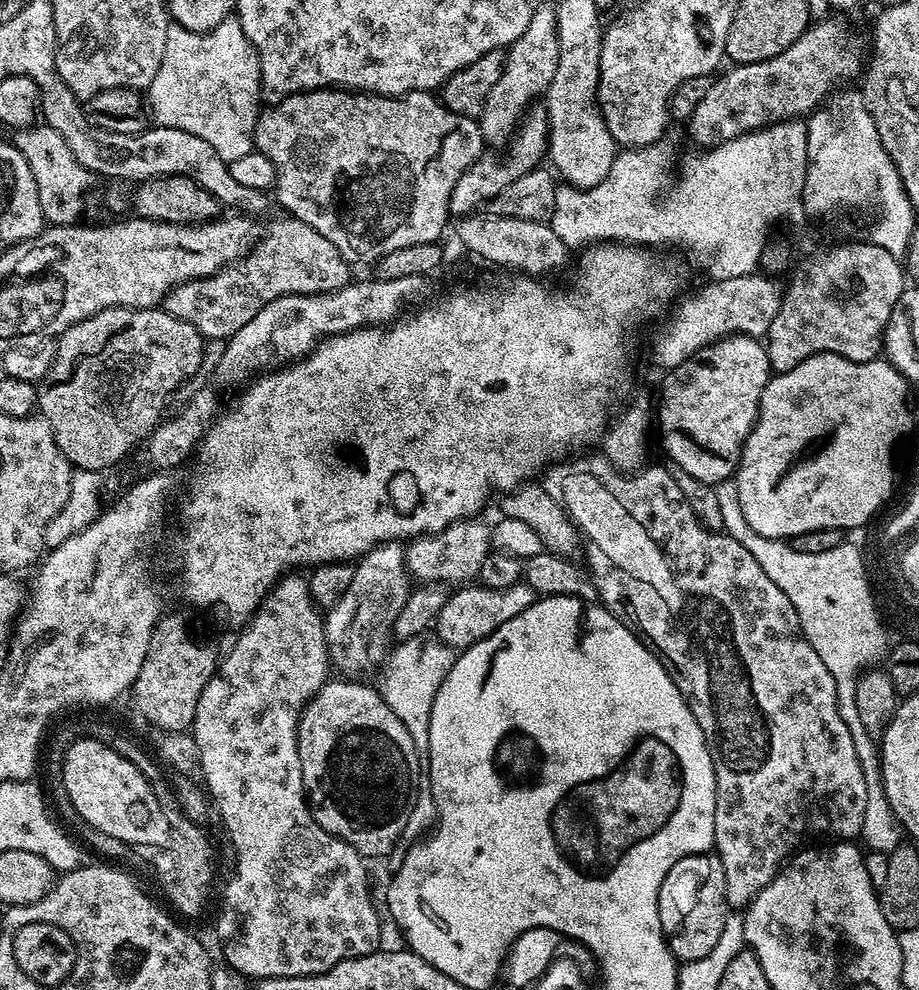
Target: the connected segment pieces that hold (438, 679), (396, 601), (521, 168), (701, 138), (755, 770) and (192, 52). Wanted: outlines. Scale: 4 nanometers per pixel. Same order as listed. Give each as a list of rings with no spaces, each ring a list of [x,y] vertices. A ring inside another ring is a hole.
[[[415,638],[395,645],[397,648],[393,650],[384,664],[384,673],[380,676],[378,691],[390,706],[390,710],[394,710],[394,714],[398,714],[398,718],[402,718],[402,726],[406,726],[406,730],[410,730],[410,738],[414,738],[414,746],[420,757],[426,758],[430,754],[430,710],[434,706],[434,698],[438,694],[446,674],[452,672],[452,663],[456,660],[457,653],[435,638],[429,638],[425,644],[422,641],[424,640]]]
[[[399,543],[382,544],[372,549],[355,565],[354,582],[350,590],[342,594],[342,602],[327,609],[324,622],[324,637],[328,639],[328,654],[337,673],[356,678],[372,664],[375,644],[389,639],[395,619],[410,597],[410,577],[406,552]]]
[[[533,106],[524,113],[511,137],[508,153],[505,156],[495,156],[492,150],[485,151],[475,162],[468,167],[458,178],[454,186],[454,194],[450,194],[449,213],[453,217],[461,218],[475,213],[479,206],[487,205],[489,200],[494,199],[510,182],[522,178],[530,170],[541,167],[545,163],[548,150],[548,109],[544,106]]]
[[[820,18],[805,30],[798,42],[791,44],[782,54],[770,58],[766,62],[753,64],[737,64],[729,67],[725,76],[717,75],[712,81],[710,90],[706,90],[706,98],[698,102],[698,110],[686,122],[686,128],[701,149],[715,148],[728,140],[738,138],[742,134],[762,128],[766,124],[777,124],[779,120],[804,118],[821,107],[844,84],[861,75],[862,56],[856,53],[856,40],[852,32],[840,20]]]
[[[603,454],[580,456],[569,464],[560,463],[564,462],[553,463],[543,473],[545,476],[542,476],[542,483],[546,494],[550,494],[550,498],[559,500],[563,504],[565,512],[571,516],[573,524],[580,531],[586,552],[588,548],[587,567],[590,569],[591,579],[593,576],[600,584],[616,584],[621,598],[628,603],[628,608],[636,619],[635,627],[639,629],[642,636],[644,631],[645,638],[652,640],[646,644],[647,651],[674,682],[687,711],[691,712],[692,719],[698,722],[703,743],[712,751],[710,766],[716,771],[714,852],[715,855],[720,856],[725,866],[726,898],[729,909],[747,909],[753,898],[773,880],[776,873],[781,871],[785,861],[797,851],[796,843],[803,836],[812,836],[815,832],[821,832],[822,835],[832,836],[828,838],[835,838],[840,842],[852,842],[859,837],[862,830],[862,818],[866,818],[866,778],[862,775],[862,760],[858,758],[856,743],[840,713],[836,679],[832,677],[830,670],[826,670],[826,662],[818,658],[818,650],[814,650],[814,646],[810,646],[810,642],[805,638],[804,627],[798,618],[798,610],[794,610],[790,598],[786,598],[786,594],[772,581],[770,574],[762,570],[758,558],[754,558],[754,554],[750,554],[746,546],[742,546],[723,531],[708,531],[700,524],[667,467],[649,466],[641,468],[635,474],[625,474],[616,469]],[[672,616],[676,616],[676,624],[680,628],[672,628]]]
[[[237,17],[224,19],[209,32],[192,32],[172,24],[167,30],[162,64],[148,89],[149,113],[159,127],[186,130],[187,133],[197,135],[210,143],[215,152],[230,163],[254,150],[252,132],[262,110],[260,96],[262,100],[263,92],[260,56],[246,38]]]

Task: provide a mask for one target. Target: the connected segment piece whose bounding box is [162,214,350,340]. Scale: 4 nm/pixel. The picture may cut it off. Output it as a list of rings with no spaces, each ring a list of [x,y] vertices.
[[[287,214],[281,215],[281,220],[276,220],[268,228],[268,233],[259,240],[258,243],[247,253],[246,261],[248,260],[248,268],[236,268],[240,266],[229,266],[227,268],[220,268],[213,276],[203,276],[200,280],[185,280],[173,287],[172,291],[164,297],[162,307],[164,311],[168,312],[174,318],[178,318],[182,322],[186,322],[190,326],[194,326],[200,331],[201,336],[220,340],[223,338],[231,338],[238,330],[242,330],[242,326],[246,326],[246,322],[250,322],[258,314],[258,310],[262,310],[270,302],[274,302],[280,296],[317,296],[319,292],[333,292],[339,288],[345,288],[350,282],[350,265],[347,260],[342,258],[342,254],[338,254],[338,246],[334,246],[334,242],[330,242],[330,238],[322,238],[322,234],[318,234],[318,230],[314,230],[314,226],[310,226],[306,222],[296,219],[295,216]]]

